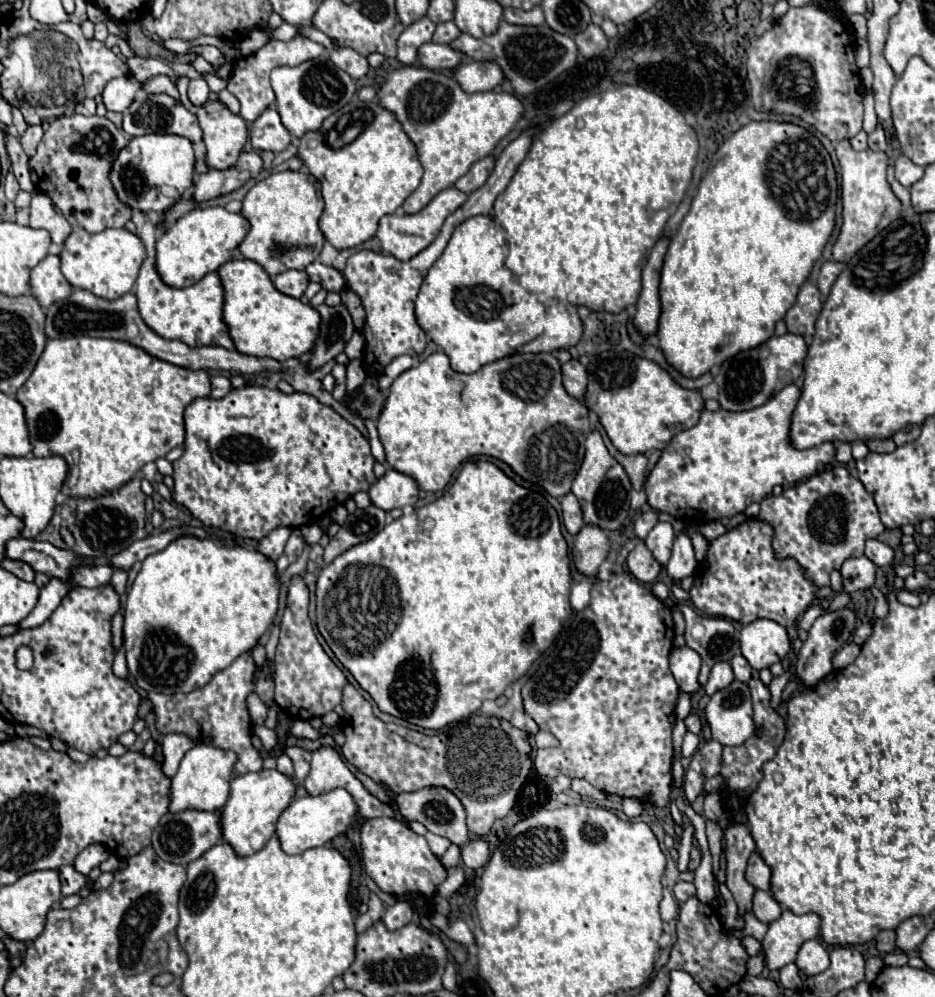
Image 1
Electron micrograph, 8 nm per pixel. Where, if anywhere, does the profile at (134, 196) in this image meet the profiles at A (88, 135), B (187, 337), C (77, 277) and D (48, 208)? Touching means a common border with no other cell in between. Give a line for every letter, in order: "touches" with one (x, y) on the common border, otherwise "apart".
A: touches (111, 182)
B: touches (142, 212)
C: apart
D: apart

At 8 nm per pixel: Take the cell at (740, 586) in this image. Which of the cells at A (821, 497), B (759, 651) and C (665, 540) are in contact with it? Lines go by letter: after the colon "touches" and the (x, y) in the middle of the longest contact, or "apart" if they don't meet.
A: touches (788, 557)
B: touches (767, 619)
C: apart

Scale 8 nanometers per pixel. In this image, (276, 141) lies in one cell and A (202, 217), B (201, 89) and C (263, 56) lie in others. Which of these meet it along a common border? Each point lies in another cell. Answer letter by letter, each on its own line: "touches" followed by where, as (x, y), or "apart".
A: apart
B: apart
C: touches (259, 116)

